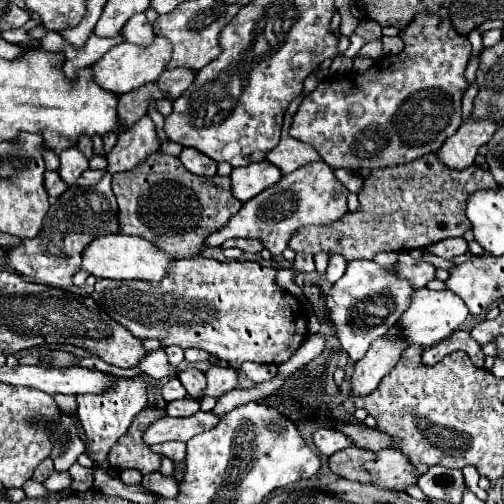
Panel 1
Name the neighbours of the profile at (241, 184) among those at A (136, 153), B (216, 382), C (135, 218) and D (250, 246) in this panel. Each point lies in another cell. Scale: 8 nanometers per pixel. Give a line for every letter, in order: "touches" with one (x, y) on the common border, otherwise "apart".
A: apart
B: apart
C: touches (232, 192)
D: apart

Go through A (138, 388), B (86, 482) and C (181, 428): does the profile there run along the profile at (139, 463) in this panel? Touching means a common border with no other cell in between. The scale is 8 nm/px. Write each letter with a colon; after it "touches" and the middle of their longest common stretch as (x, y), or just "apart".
A: touches (122, 436)
B: apart
C: touches (147, 427)

